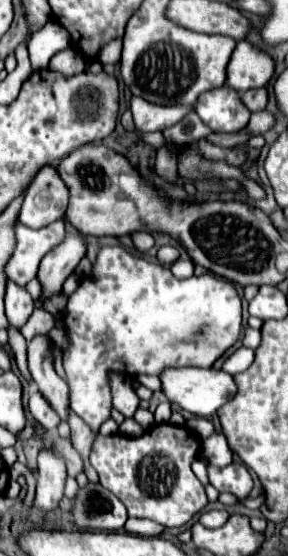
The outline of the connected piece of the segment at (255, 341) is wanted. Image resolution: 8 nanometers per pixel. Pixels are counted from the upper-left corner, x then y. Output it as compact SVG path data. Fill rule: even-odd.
M246 327L242 345L250 347L250 349L256 349L256 345L260 345L260 331L256 331L256 329L252 329L252 327Z

